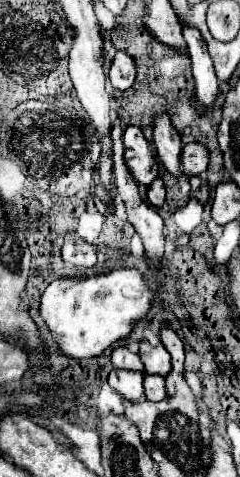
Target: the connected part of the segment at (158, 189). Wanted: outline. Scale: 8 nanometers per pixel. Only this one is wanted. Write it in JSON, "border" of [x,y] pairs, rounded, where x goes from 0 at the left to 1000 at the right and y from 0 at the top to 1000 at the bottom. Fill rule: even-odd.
{"border":[[[650,373],[650,377],[625,386],[625,394],[617,394],[617,403],[608,403],[608,415],[617,415],[617,423],[625,423],[642,436],[675,436],[683,411],[692,411],[683,382],[675,382],[667,373]]]}

